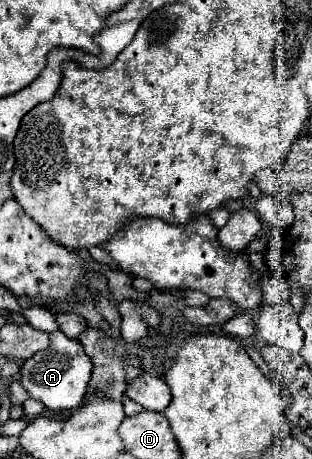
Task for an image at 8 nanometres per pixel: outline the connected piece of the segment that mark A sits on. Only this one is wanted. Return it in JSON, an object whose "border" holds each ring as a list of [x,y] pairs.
{"border":[[[60,330],[52,332],[50,340],[52,344],[46,350],[36,352],[32,358],[28,358],[20,366],[20,384],[30,394],[30,398],[42,402],[46,410],[64,414],[64,412],[72,412],[82,406],[86,388],[88,388],[88,380],[92,374],[92,362],[84,354],[78,340],[66,338]]]}

